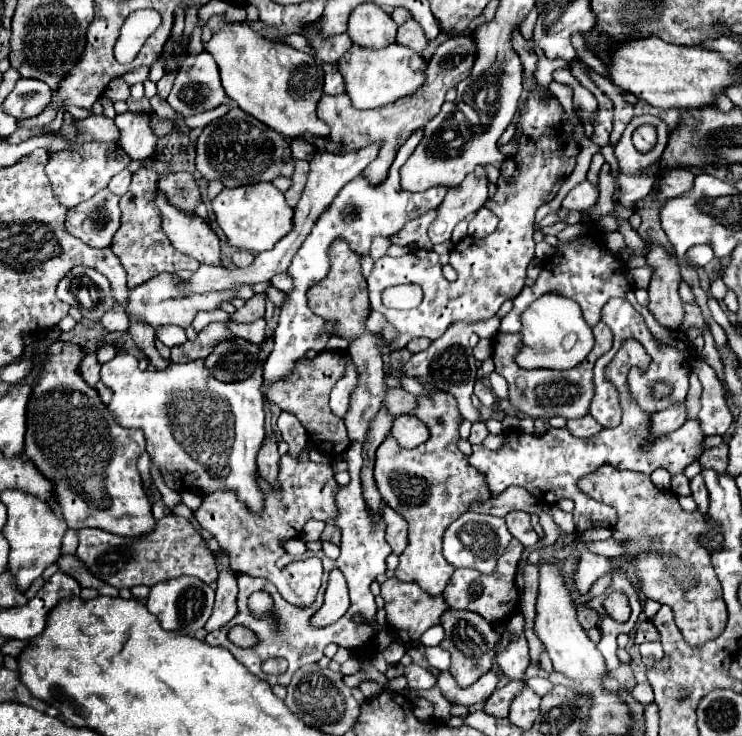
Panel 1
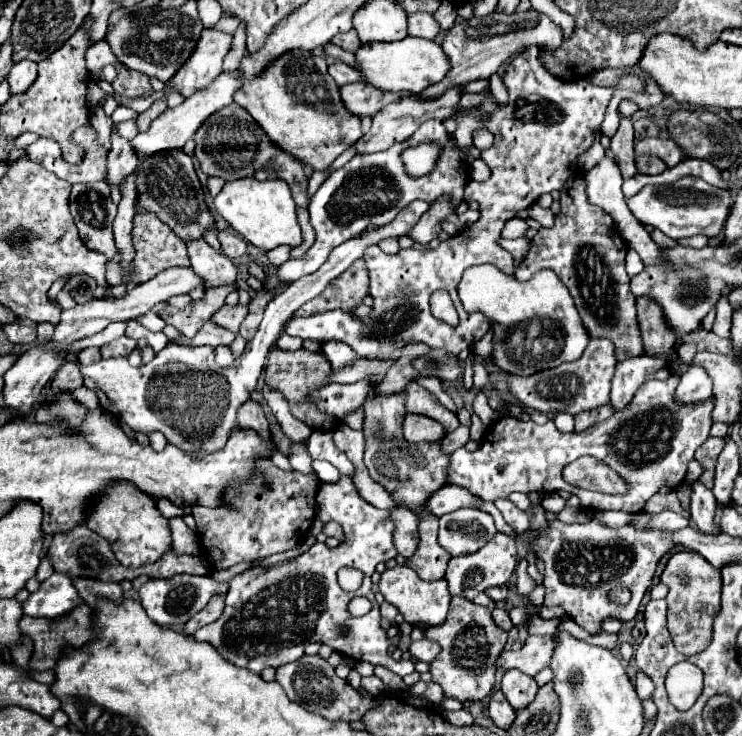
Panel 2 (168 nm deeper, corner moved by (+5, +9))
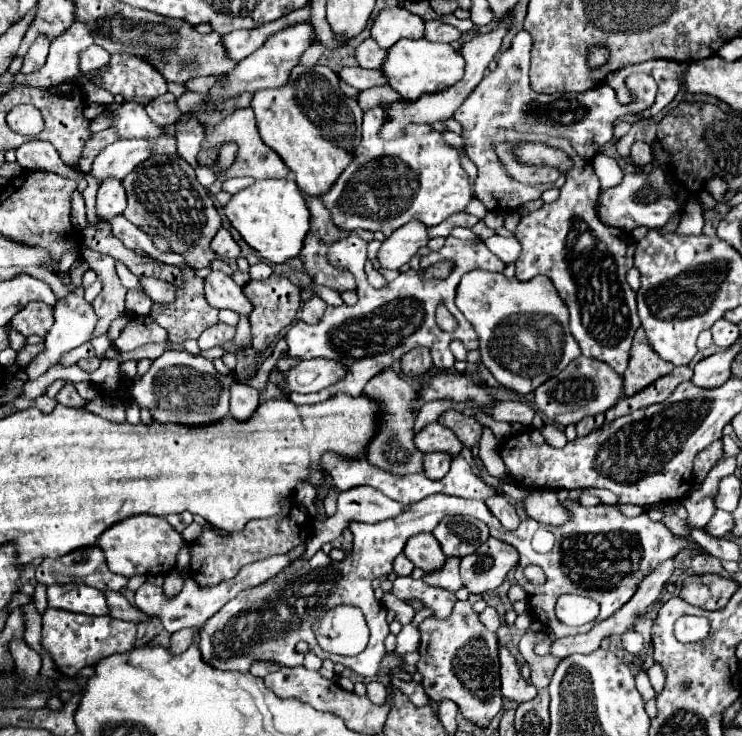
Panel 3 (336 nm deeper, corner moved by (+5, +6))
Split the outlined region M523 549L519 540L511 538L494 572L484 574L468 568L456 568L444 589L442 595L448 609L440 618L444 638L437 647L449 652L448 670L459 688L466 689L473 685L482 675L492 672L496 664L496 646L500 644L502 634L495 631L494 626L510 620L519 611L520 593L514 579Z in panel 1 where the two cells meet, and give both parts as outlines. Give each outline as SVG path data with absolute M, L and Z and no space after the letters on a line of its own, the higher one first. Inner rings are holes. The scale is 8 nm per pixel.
M511 538L505 552L499 557L494 572L489 574L468 568L456 568L442 594L448 608L479 613L488 624L493 626L510 620L510 617L519 611L520 606L520 593L515 587L514 579L523 549L524 546L520 544L519 540Z
M448 608L442 613L440 624L444 629L443 641L437 646L450 654L449 673L459 688L466 689L487 672L492 672L496 664L496 646L500 644L502 634L495 631L479 613Z

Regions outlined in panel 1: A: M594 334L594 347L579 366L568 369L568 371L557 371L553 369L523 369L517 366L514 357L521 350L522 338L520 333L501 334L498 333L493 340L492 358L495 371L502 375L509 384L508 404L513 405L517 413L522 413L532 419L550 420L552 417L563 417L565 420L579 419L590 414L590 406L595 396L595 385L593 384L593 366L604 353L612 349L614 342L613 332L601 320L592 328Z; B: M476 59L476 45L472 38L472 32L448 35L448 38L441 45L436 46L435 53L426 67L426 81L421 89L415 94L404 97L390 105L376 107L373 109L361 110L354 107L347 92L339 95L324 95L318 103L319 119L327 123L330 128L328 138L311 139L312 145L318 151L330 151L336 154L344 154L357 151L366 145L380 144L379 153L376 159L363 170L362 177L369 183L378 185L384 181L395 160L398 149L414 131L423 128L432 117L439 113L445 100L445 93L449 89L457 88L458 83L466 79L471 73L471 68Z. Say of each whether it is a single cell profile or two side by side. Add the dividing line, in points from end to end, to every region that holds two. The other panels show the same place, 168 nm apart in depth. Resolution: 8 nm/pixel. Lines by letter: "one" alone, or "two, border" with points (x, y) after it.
A: one
B: one

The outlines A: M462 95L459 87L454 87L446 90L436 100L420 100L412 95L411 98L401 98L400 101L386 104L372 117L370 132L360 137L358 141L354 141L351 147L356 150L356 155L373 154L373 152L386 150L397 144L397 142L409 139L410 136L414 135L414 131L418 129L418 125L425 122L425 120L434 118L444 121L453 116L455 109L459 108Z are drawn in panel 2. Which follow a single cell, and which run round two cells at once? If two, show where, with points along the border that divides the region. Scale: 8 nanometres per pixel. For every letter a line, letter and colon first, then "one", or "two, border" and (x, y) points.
A: one

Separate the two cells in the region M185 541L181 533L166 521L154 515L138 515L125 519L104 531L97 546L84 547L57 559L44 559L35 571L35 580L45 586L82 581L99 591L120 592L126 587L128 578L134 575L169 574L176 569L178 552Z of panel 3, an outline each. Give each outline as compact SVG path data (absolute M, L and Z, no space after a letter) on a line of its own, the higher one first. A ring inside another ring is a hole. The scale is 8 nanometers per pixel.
M145 514L110 527L97 541L97 547L104 552L108 569L127 578L134 575L169 574L176 569L178 552L184 544L182 534L175 531L166 518Z
M84 547L57 559L44 559L35 571L35 580L45 586L82 581L99 591L120 592L128 578L112 573L100 547Z

